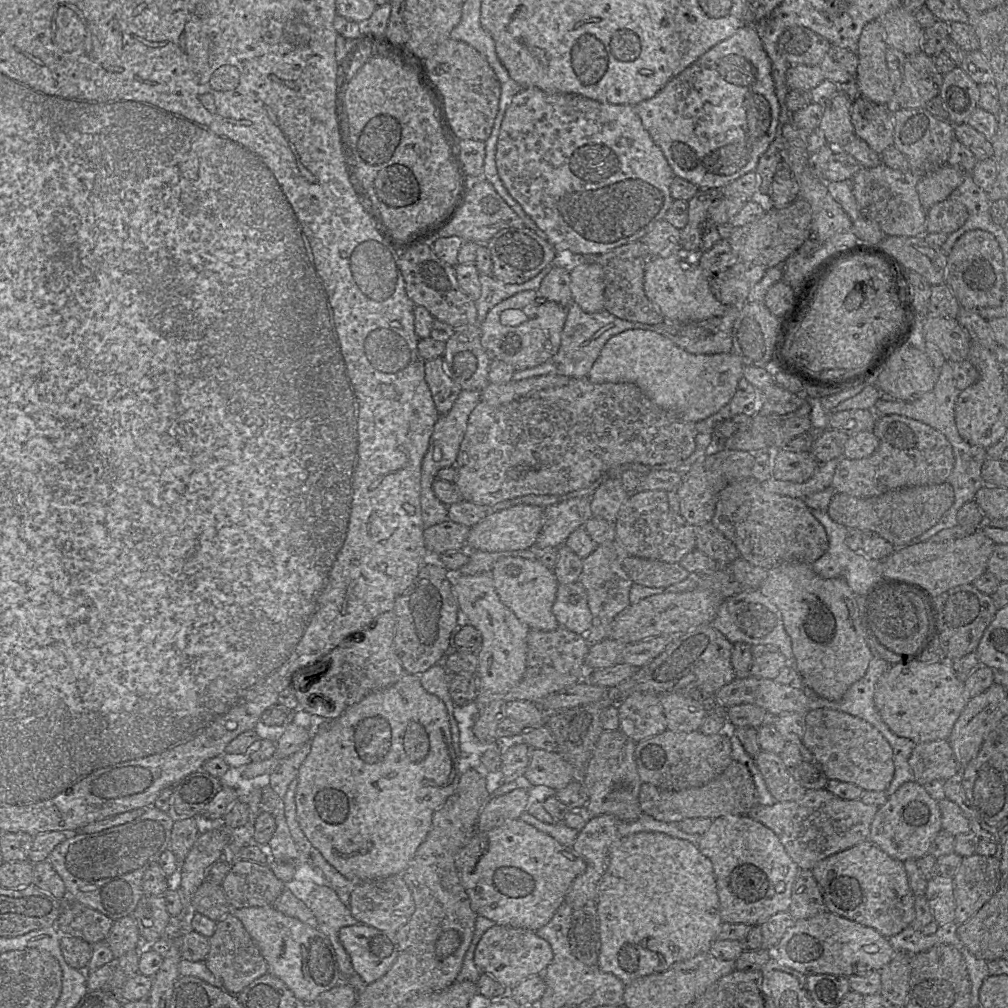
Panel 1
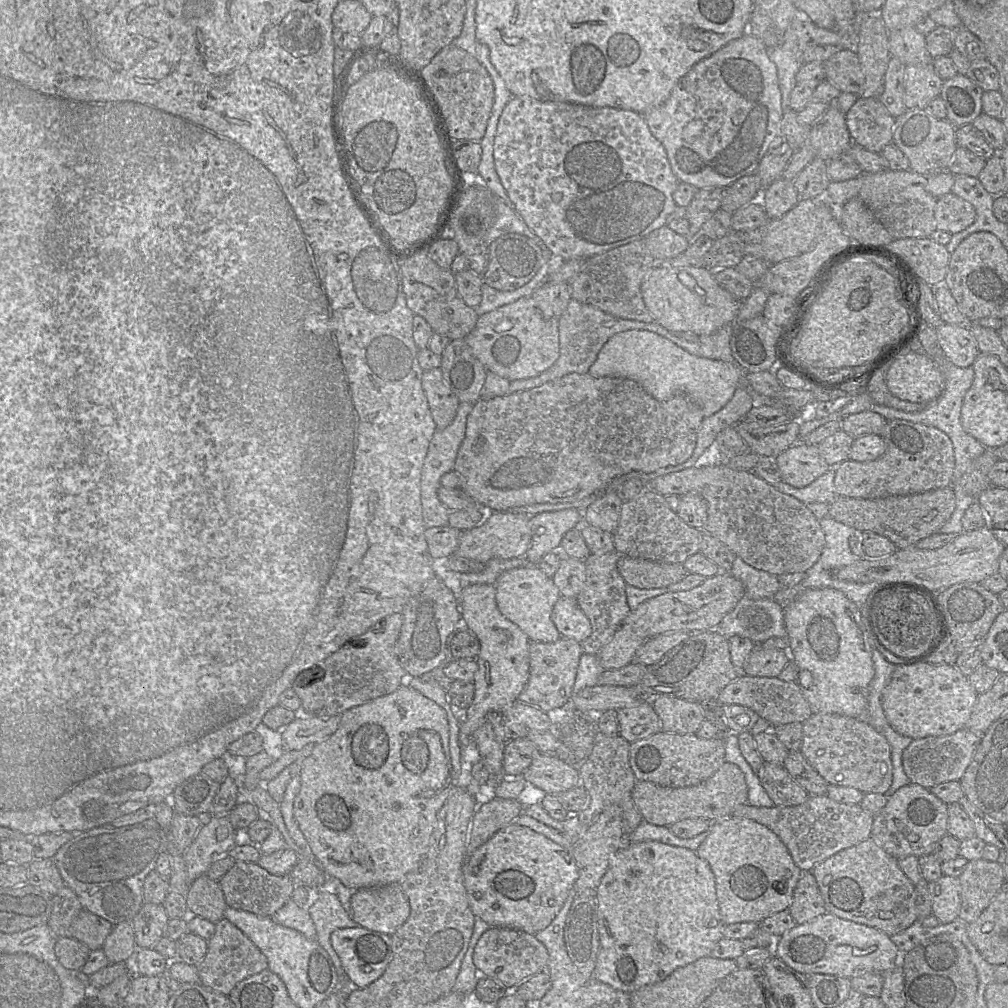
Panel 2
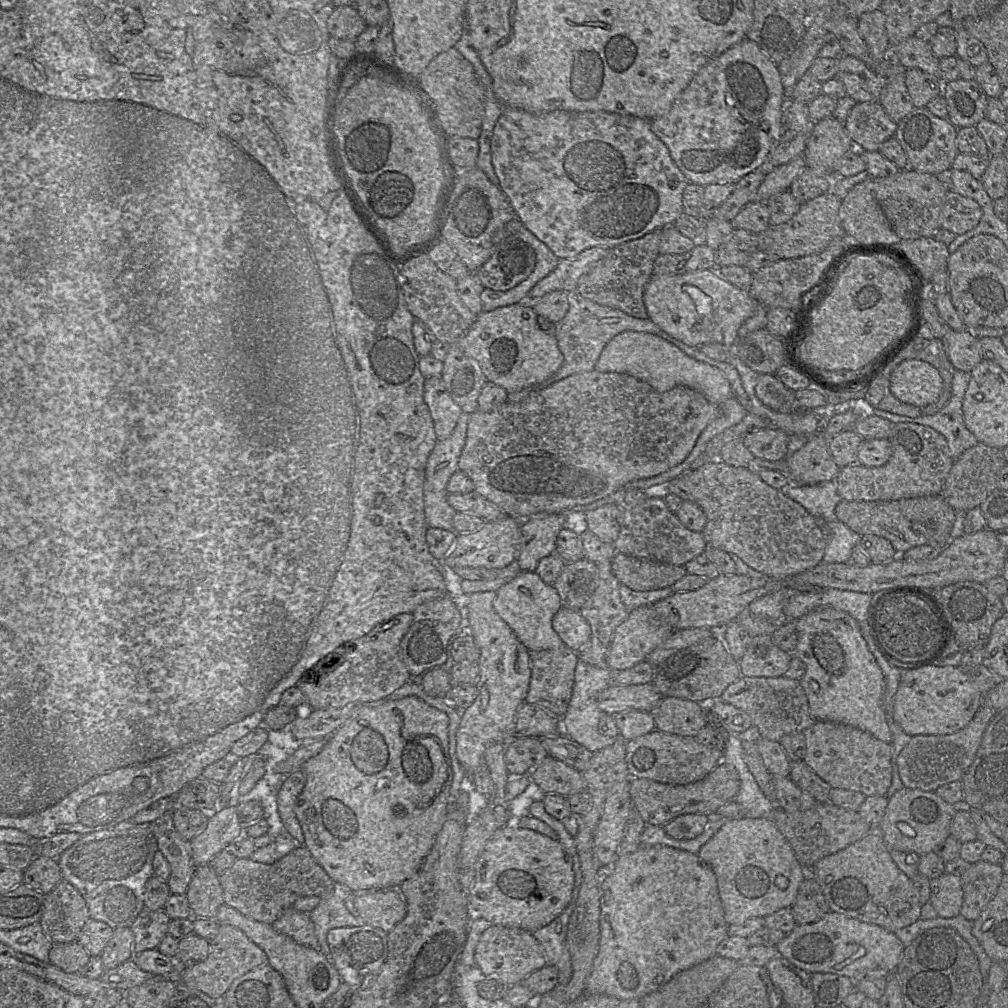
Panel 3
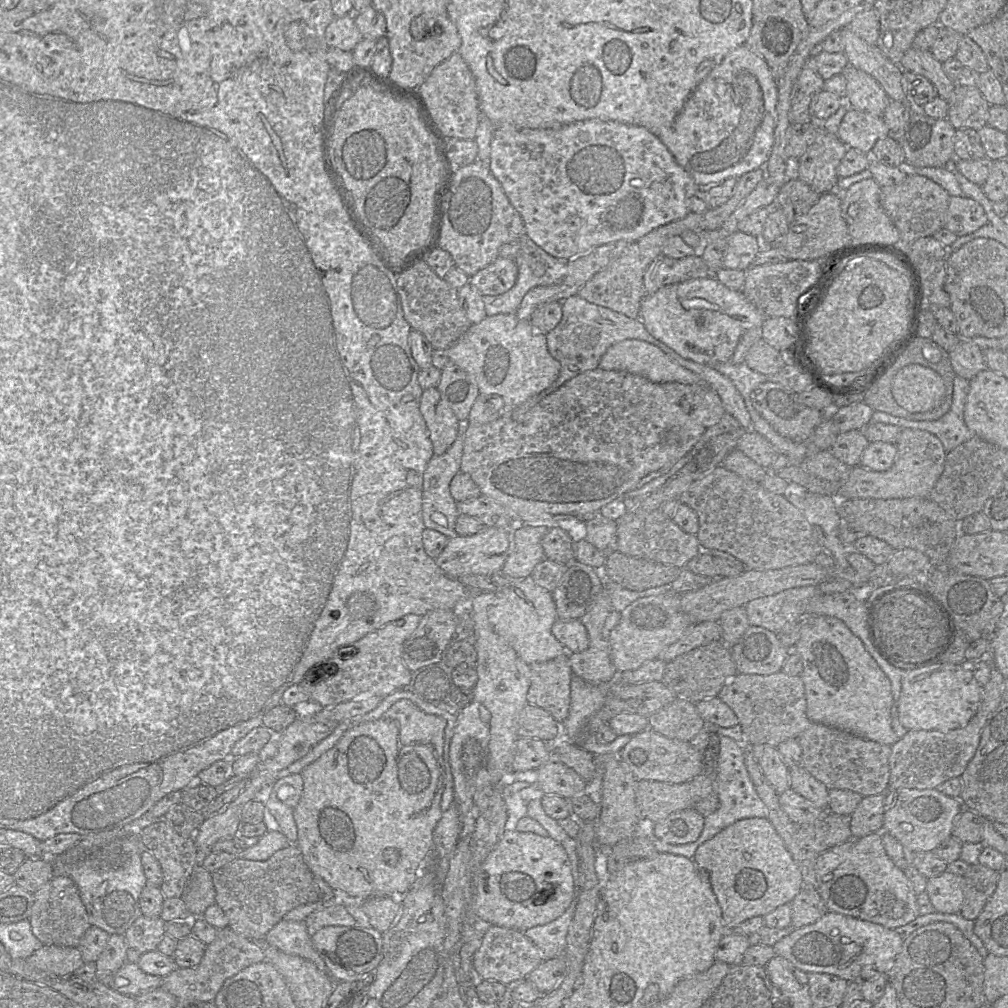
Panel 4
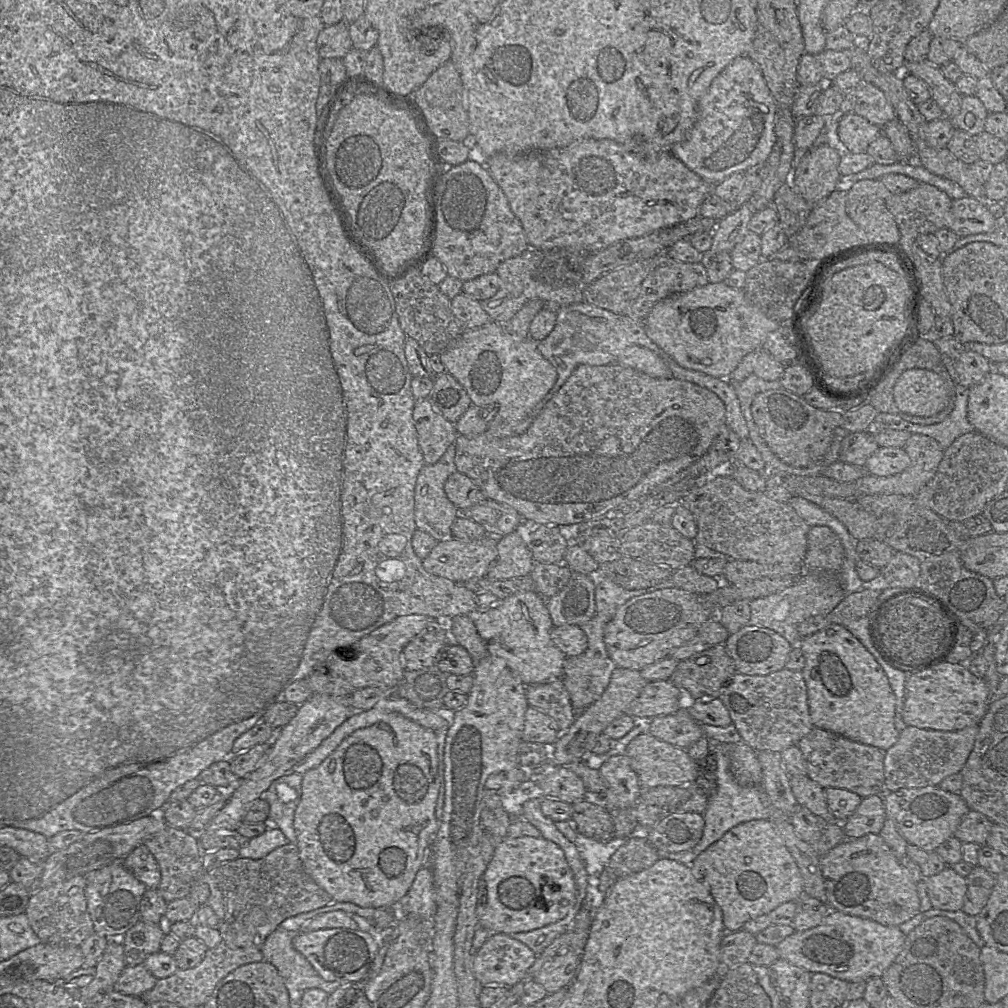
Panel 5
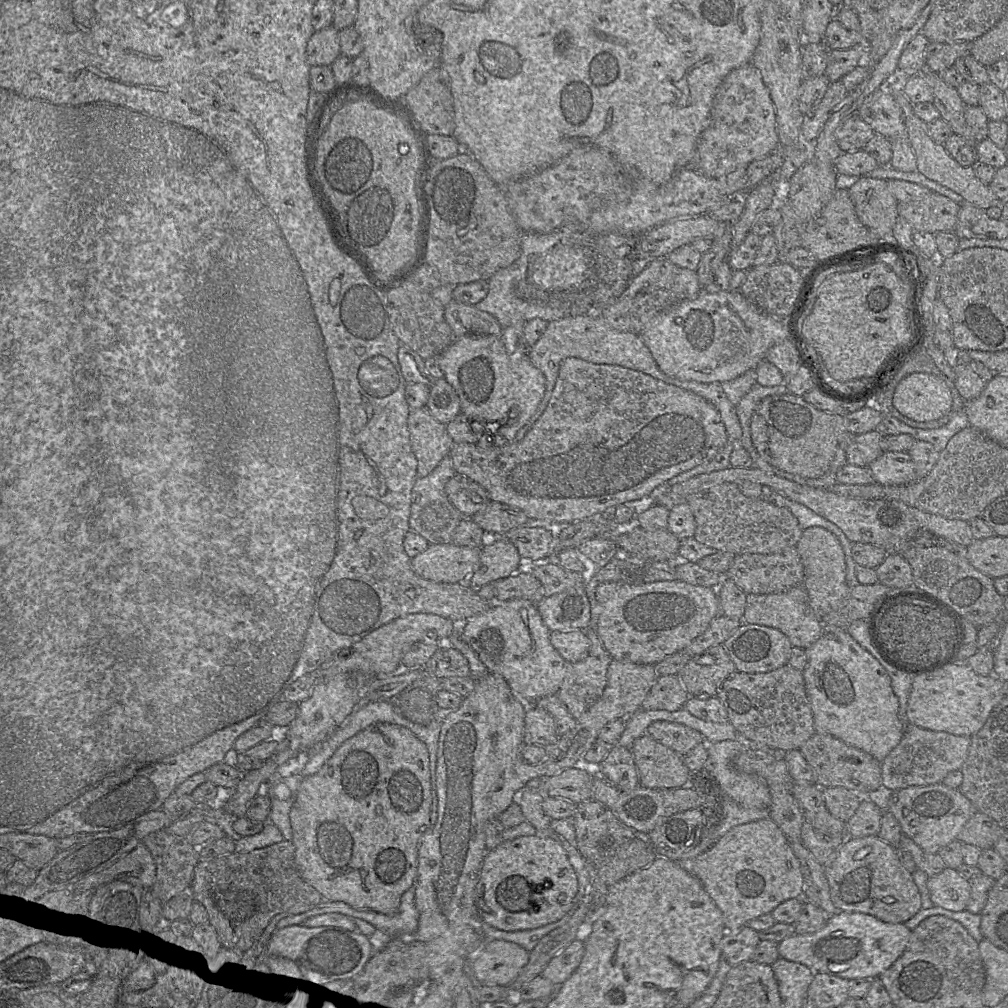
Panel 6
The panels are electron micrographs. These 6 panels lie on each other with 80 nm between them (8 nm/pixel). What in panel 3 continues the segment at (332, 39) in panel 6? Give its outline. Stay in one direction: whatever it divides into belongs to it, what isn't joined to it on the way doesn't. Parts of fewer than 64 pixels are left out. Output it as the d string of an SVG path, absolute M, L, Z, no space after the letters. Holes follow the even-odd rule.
M355 6L335 8L327 21L331 37L346 40L356 40L367 28Z

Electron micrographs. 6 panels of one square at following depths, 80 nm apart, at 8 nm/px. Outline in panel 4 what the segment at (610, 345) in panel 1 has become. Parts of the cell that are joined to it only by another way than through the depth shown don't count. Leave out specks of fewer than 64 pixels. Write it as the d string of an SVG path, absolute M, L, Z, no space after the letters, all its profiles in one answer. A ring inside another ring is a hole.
M624 340L612 345L602 356L598 368L628 372L654 383L702 383L698 375L672 361L658 347L642 340Z

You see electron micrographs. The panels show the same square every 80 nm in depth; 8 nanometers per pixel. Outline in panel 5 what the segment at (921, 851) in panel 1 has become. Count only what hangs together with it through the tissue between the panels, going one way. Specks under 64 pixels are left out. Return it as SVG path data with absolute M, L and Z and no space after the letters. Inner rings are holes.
M939 786L902 788L884 792L881 796L887 818L894 822L906 842L926 852L935 852L942 843L954 836L961 820L970 811L960 793L948 792Z

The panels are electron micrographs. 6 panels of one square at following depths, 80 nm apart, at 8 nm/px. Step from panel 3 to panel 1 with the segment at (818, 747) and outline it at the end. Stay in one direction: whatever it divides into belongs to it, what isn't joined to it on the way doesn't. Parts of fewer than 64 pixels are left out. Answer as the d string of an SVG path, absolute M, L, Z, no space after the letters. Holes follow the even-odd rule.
M810 709L801 742L821 764L829 780L851 783L864 790L885 791L894 776L893 750L884 736L867 721L842 711Z

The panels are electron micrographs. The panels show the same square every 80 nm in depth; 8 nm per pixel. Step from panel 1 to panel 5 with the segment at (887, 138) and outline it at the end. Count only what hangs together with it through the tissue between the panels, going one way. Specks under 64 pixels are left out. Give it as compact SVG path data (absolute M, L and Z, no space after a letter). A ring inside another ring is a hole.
M850 112L838 124L838 136L844 152L866 153L869 145L881 135L882 128Z

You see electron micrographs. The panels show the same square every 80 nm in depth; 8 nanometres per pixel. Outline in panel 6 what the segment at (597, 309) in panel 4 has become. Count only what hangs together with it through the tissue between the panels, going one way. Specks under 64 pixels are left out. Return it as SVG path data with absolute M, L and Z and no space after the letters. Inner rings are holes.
M593 313L549 322L544 334L529 348L528 356L533 365L545 376L546 389L535 414L529 422L521 428L522 431L516 436L516 440L521 440L532 428L534 423L542 416L552 396L559 374L560 364L566 358L580 358L594 364L619 365L642 372L655 379L658 378L667 383L674 384L674 377L666 375L659 369L650 350L644 344L641 335L615 330L604 318Z

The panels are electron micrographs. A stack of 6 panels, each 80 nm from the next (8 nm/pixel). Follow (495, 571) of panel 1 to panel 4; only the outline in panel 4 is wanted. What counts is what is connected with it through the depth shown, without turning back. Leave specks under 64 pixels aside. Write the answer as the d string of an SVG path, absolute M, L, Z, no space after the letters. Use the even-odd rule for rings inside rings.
M531 577L515 580L496 592L487 615L495 632L528 665L567 655L566 648L552 634L552 626L558 619L552 592L537 585Z

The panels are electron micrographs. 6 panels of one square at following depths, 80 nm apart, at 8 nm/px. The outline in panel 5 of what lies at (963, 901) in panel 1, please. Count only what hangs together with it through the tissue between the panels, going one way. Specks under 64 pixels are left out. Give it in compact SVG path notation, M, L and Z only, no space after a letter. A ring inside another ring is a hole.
M976 865L967 876L967 892L962 911L977 917L983 910L995 886L996 876Z

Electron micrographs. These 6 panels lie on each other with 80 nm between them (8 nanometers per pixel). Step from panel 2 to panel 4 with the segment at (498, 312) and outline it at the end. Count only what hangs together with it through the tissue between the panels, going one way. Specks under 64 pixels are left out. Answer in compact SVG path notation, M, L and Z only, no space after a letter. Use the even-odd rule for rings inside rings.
M516 314L486 316L481 322L472 324L446 351L451 362L476 380L480 394L502 397L503 414L510 414L513 420L522 420L522 416L543 399L539 394L554 383L560 372L559 361L548 351L546 334L536 331L530 320L519 319Z

